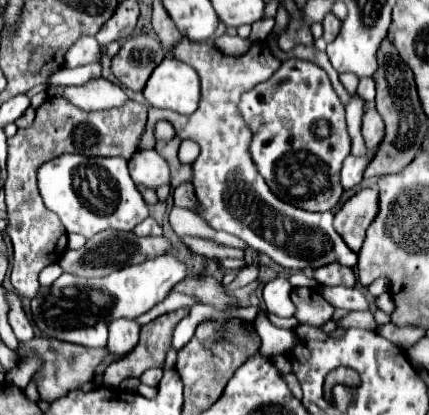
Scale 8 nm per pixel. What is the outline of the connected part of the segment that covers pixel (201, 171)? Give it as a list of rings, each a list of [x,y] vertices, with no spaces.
[[[183,37],[177,45],[173,45],[169,49],[169,53],[191,65],[201,79],[201,101],[199,101],[199,109],[193,115],[179,115],[167,109],[157,109],[151,107],[148,111],[147,131],[145,137],[141,139],[141,147],[139,149],[153,149],[155,147],[155,137],[151,131],[151,125],[160,119],[167,119],[175,131],[177,137],[183,139],[191,139],[195,143],[199,143],[201,153],[197,157],[197,161],[193,163],[193,179],[195,179],[195,195],[197,195],[197,207],[195,213],[199,213],[207,225],[215,231],[227,231],[231,235],[241,237],[243,241],[247,241],[255,251],[269,255],[275,263],[279,263],[285,269],[303,269],[303,267],[323,267],[329,265],[333,261],[347,265],[347,267],[355,267],[357,263],[357,255],[345,245],[345,241],[339,237],[339,233],[333,227],[333,213],[325,211],[325,213],[309,213],[303,209],[297,209],[293,205],[283,203],[279,197],[275,197],[271,193],[271,189],[267,187],[267,183],[263,181],[263,177],[257,173],[251,157],[249,157],[249,143],[251,143],[251,129],[245,125],[245,121],[241,119],[239,111],[237,111],[237,103],[239,97],[249,91],[253,85],[263,83],[265,79],[269,79],[273,75],[273,71],[279,69],[279,59],[275,59],[271,55],[269,46],[264,42],[254,42],[249,49],[249,53],[241,55],[241,57],[229,57],[223,55],[215,45],[209,43],[191,43],[187,37]]]

